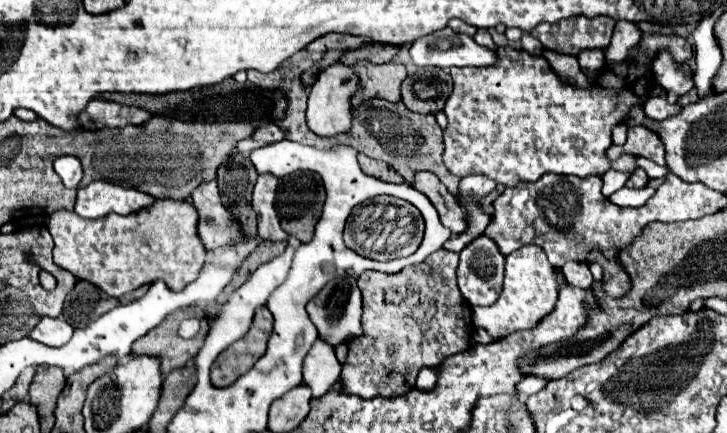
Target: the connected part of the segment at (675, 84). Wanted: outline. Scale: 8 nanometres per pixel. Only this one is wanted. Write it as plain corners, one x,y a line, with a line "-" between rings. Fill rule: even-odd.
662,50
654,58
652,74
654,80
666,90
670,104
676,104
680,96
684,96
694,88
694,80
682,70
682,64
678,64
668,50

